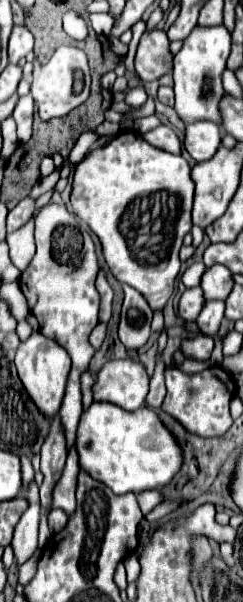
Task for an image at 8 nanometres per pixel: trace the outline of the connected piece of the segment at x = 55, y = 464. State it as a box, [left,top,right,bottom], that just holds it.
[39,418,67,548]

